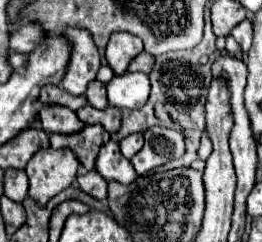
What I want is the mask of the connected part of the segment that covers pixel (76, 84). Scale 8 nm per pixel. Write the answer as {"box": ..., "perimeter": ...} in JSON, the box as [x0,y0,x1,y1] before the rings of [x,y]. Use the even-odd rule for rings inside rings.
{"box":[61,26,99,94],"perimeter":[[[67,26],[61,36],[69,40],[71,46],[71,58],[65,70],[65,76],[61,80],[61,86],[69,94],[85,94],[87,84],[95,80],[97,70],[99,70],[99,52],[97,46],[93,44],[93,36],[85,28],[77,26]]]}

